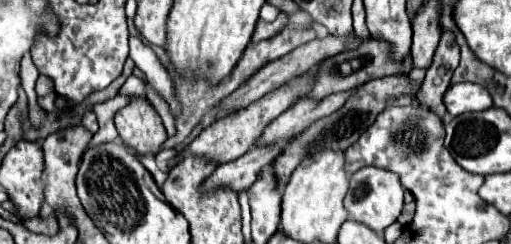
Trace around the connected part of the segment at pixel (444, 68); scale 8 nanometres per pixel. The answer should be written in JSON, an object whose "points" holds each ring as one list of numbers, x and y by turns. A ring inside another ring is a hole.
{"points":[[442,31,442,39,434,53,434,61,426,71,426,79,418,93,420,105,434,109,440,117,446,115,444,93,450,87,450,79,460,61,460,47,452,31]]}

